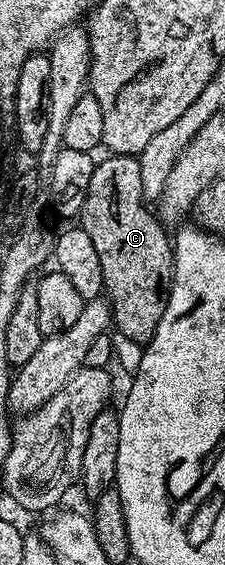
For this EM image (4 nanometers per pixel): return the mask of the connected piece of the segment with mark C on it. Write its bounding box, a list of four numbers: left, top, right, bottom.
[80,153,174,345]

